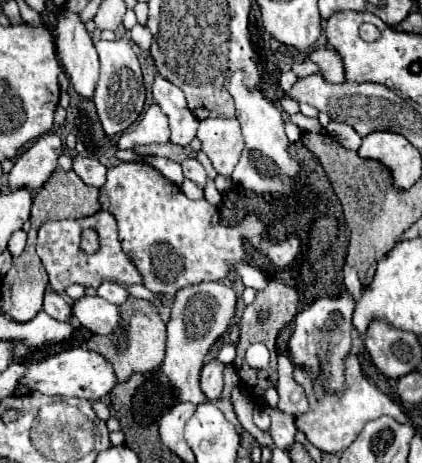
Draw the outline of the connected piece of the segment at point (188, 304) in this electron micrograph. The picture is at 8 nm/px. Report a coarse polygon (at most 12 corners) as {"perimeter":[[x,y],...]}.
{"perimeter":[[200,282],[176,294],[160,369],[180,402],[206,400],[198,374],[230,330],[236,292]]}

